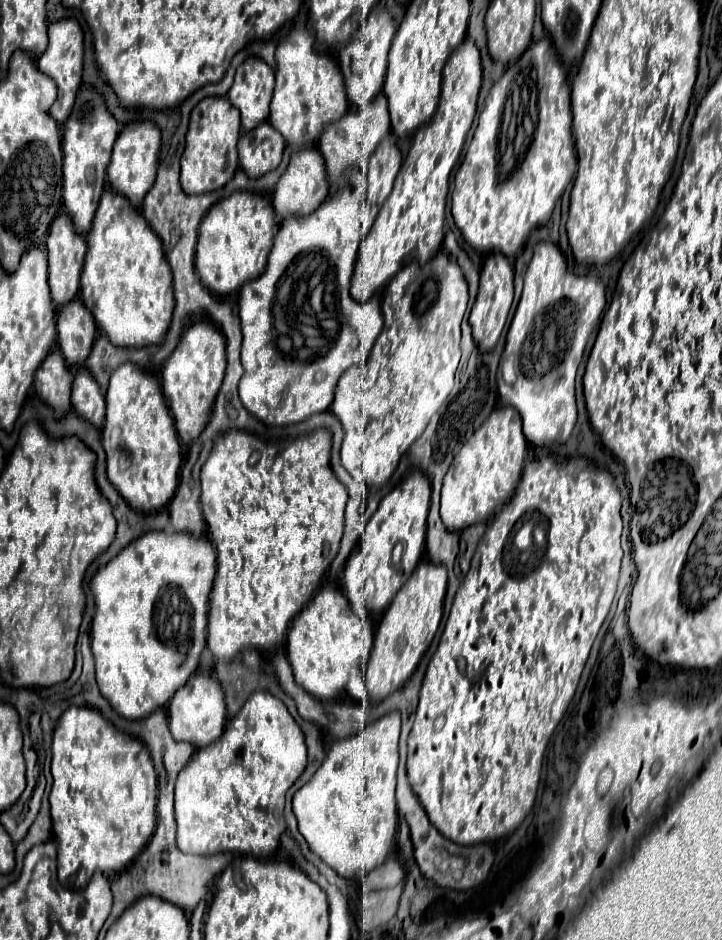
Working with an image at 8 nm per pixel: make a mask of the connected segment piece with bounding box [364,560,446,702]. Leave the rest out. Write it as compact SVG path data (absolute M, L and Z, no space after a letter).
M422 560L416 566L416 570L406 578L396 598L390 602L374 634L372 652L366 660L368 664L364 666L364 686L368 690L370 702L384 700L396 688L404 686L404 682L410 678L410 674L414 672L416 664L428 650L438 630L444 594L446 594L446 568L442 564Z

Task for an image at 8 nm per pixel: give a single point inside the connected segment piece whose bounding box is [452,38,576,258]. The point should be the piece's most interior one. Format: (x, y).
(493, 216)

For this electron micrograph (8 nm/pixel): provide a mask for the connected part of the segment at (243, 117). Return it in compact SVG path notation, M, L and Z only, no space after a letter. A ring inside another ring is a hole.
M250 56L238 66L228 98L232 106L240 110L240 122L244 130L252 130L252 126L258 126L268 118L272 86L274 68L262 58Z

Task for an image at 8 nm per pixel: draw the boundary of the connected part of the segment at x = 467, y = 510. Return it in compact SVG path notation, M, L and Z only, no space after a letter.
M496 406L484 424L454 456L440 492L440 518L448 530L462 530L490 518L496 506L508 502L526 458L526 438L520 416L512 406Z

